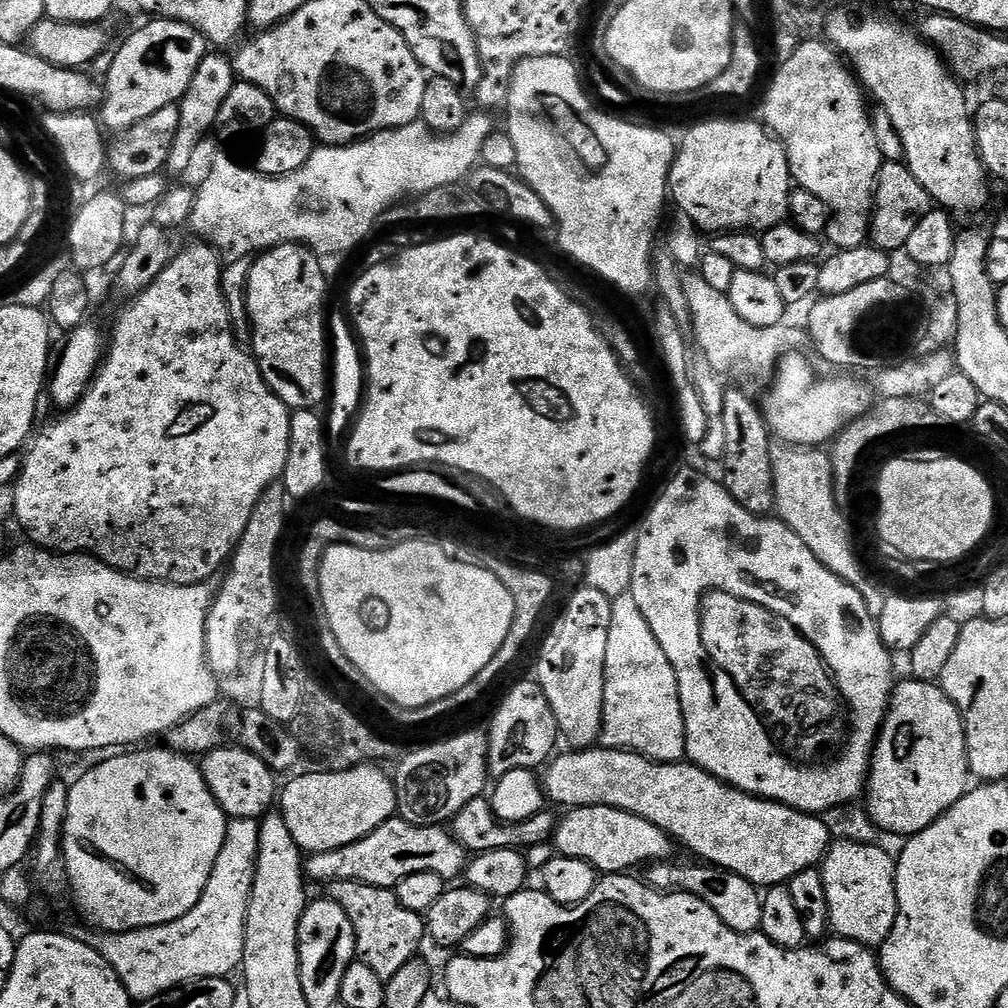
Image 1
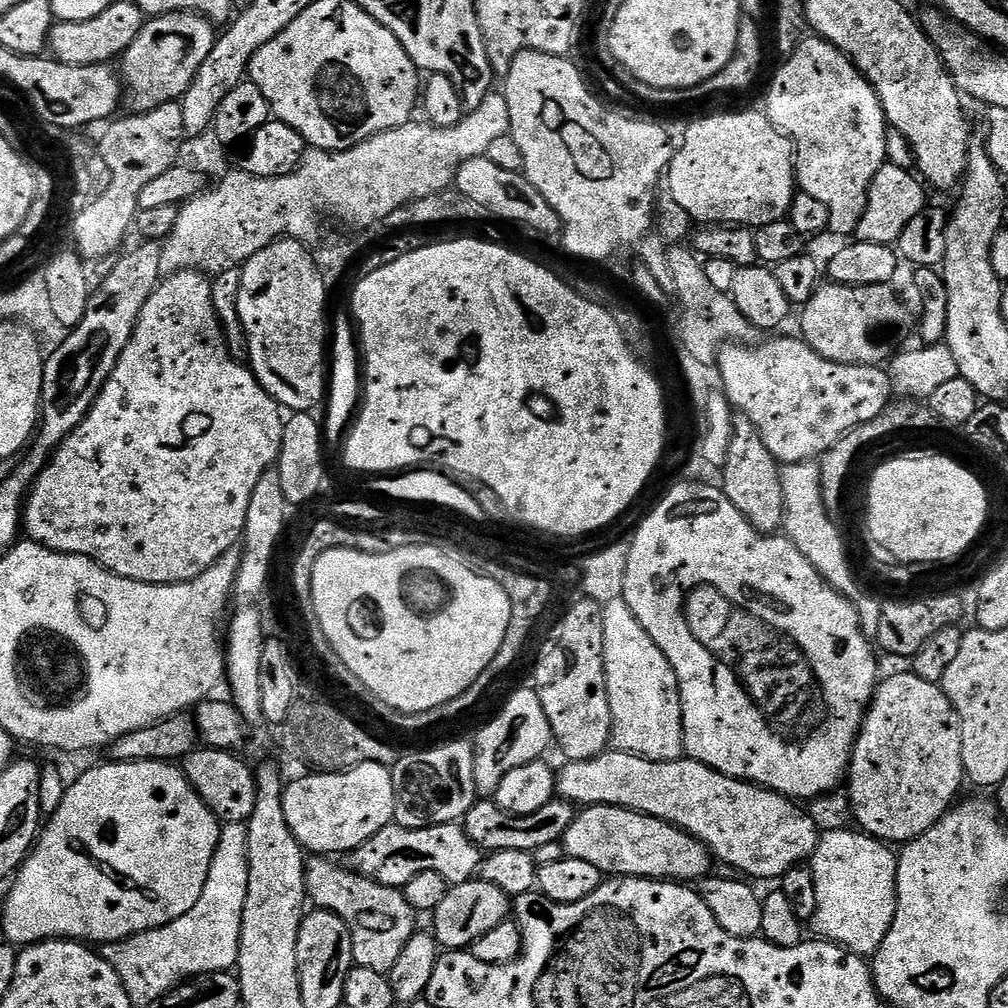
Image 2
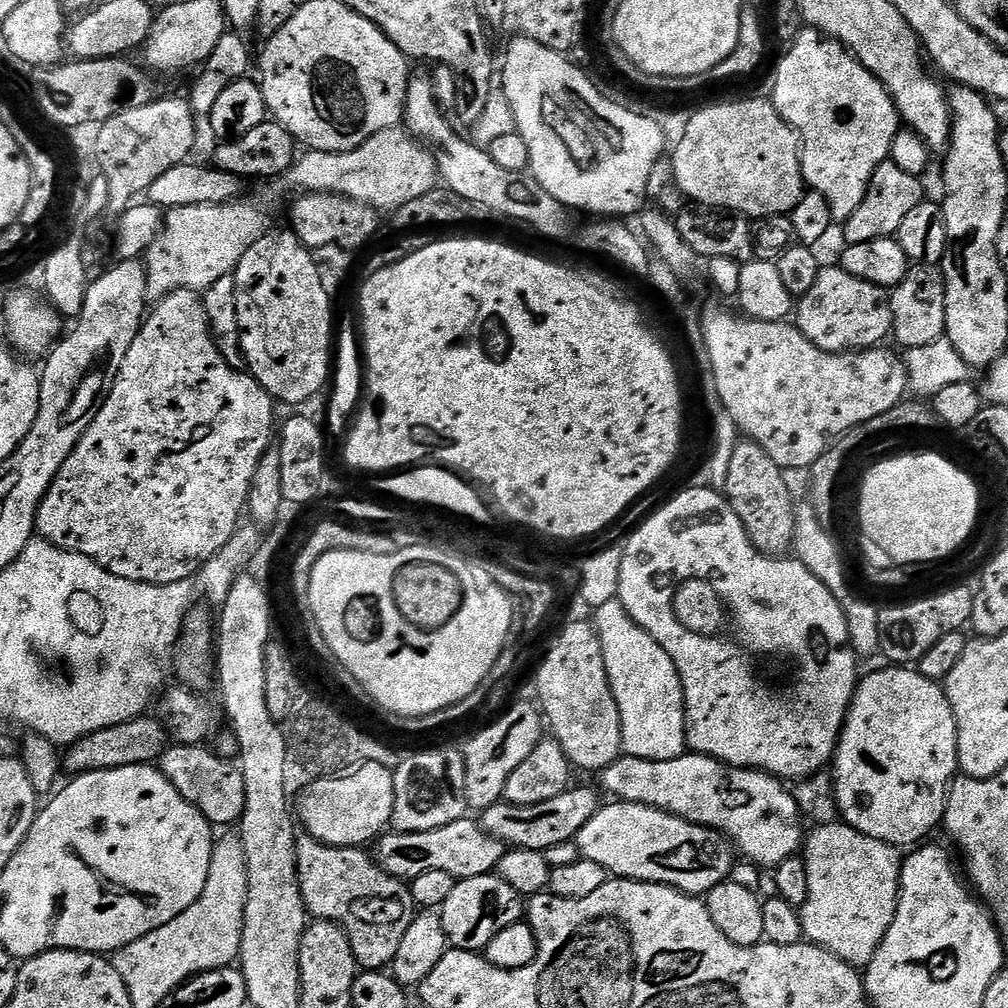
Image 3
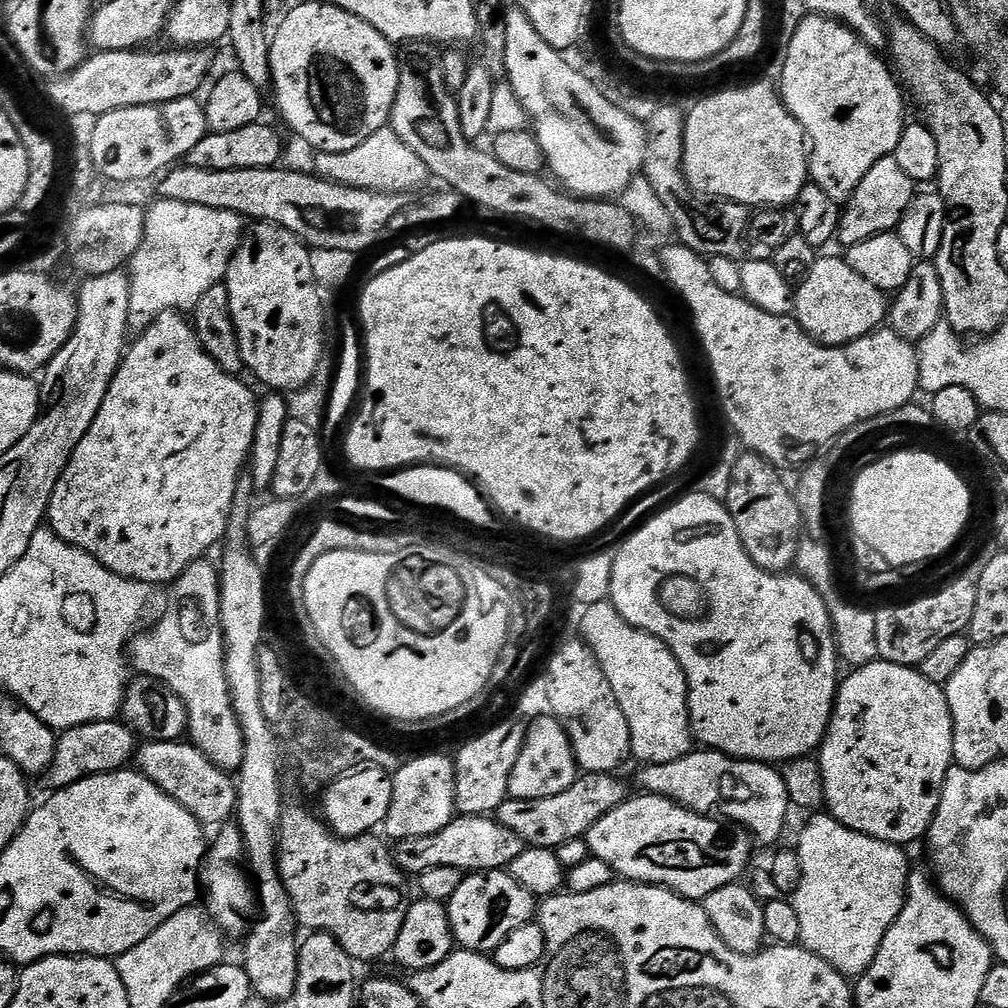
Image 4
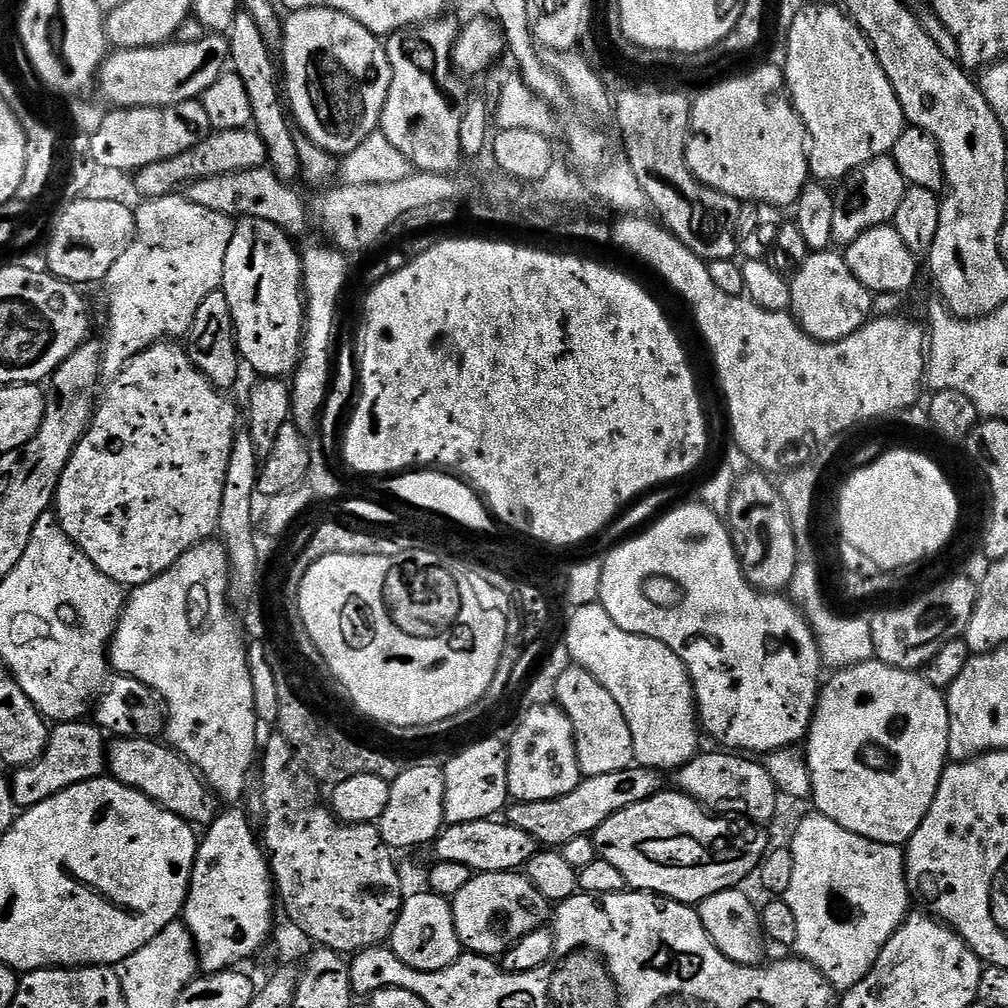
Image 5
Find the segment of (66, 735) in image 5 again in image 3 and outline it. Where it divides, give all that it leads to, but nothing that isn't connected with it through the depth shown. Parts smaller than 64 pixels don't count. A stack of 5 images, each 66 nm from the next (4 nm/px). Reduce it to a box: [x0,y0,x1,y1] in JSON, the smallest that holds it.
[62,714,170,774]

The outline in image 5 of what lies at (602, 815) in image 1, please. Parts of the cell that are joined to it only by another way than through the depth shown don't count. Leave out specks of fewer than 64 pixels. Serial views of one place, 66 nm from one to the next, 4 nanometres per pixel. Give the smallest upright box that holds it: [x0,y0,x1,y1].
[594,790,769,906]

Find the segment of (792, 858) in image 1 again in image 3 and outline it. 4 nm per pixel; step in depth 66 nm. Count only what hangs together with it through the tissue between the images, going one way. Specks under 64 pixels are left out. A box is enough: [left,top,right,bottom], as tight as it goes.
[599,754,802,870]

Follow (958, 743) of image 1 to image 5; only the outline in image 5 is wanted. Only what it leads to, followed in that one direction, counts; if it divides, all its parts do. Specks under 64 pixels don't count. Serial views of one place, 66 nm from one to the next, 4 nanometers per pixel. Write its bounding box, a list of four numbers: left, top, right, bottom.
[806,658,950,845]

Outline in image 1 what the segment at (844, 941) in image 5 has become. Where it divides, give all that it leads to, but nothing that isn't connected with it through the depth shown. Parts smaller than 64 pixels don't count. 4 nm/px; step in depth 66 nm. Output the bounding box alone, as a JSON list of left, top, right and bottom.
[820,841,898,946]

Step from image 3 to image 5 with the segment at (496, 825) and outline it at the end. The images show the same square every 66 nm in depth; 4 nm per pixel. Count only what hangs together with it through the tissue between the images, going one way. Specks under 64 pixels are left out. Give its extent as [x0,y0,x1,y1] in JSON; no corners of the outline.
[506,766,665,846]

